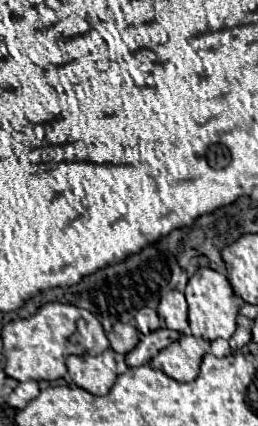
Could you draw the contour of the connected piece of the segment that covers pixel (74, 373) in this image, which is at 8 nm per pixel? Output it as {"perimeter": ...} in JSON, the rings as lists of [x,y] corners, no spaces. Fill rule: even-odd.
{"perimeter":[[[111,349],[95,357],[71,355],[67,359],[67,369],[69,369],[73,383],[93,395],[107,395],[117,379],[115,357]]]}

